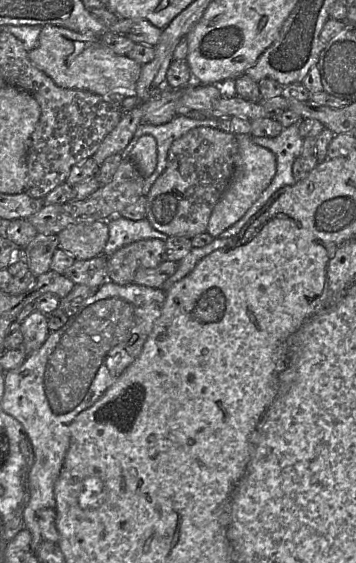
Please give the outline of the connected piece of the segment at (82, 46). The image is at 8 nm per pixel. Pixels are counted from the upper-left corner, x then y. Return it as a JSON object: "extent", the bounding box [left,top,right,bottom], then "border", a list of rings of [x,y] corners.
{"extent":[28,26,142,95],"border":[[[43,26],[38,45],[28,52],[31,63],[60,87],[84,90],[98,95],[129,95],[135,90],[142,65],[126,55],[117,55],[96,35],[79,33],[67,28]]]}

